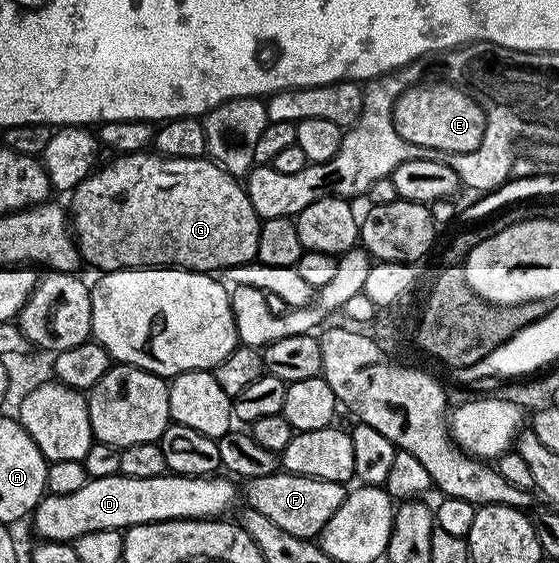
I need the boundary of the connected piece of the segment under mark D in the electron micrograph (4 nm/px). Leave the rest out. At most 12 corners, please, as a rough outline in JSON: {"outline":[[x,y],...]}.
{"outline":[[118,473],[48,494],[40,540],[171,519],[218,518],[226,476]]}

